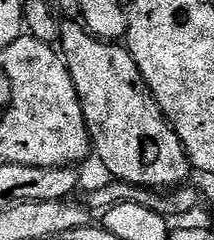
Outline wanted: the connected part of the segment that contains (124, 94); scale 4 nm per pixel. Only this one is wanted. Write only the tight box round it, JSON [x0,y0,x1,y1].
[60,20,192,191]

